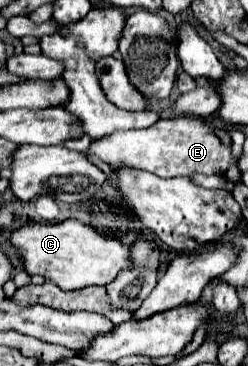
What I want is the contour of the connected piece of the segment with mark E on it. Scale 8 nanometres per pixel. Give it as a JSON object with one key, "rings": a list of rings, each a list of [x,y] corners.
{"rings":[[[188,117],[160,119],[148,129],[114,131],[108,137],[92,141],[86,155],[102,159],[110,167],[144,169],[158,177],[178,177],[192,173],[214,175],[216,171],[226,171],[232,163],[230,145],[222,145],[208,125]]]}

